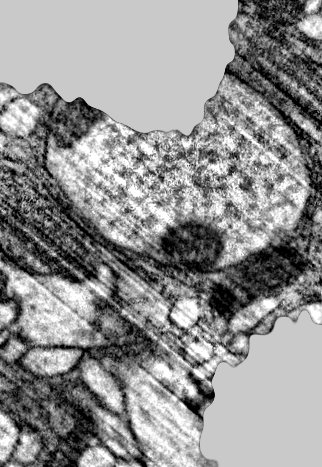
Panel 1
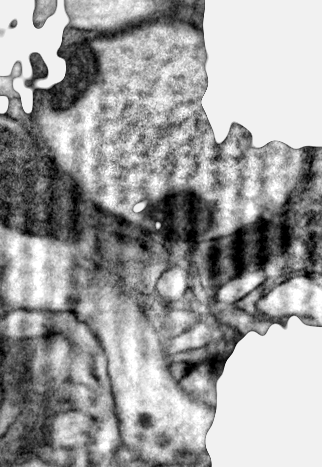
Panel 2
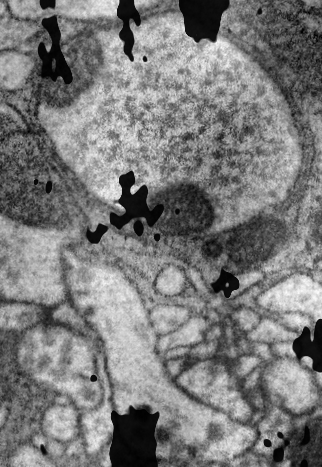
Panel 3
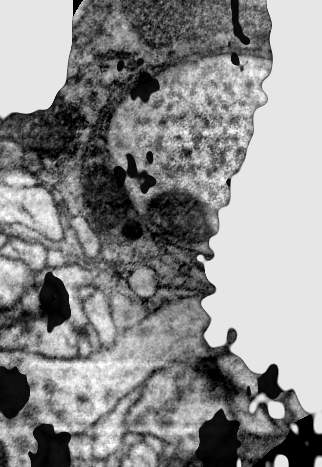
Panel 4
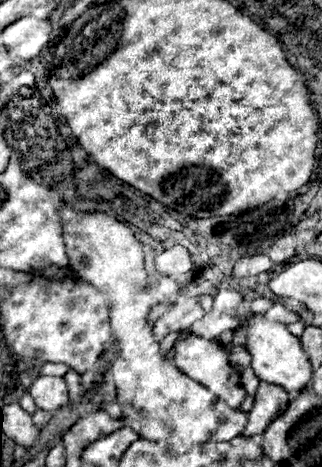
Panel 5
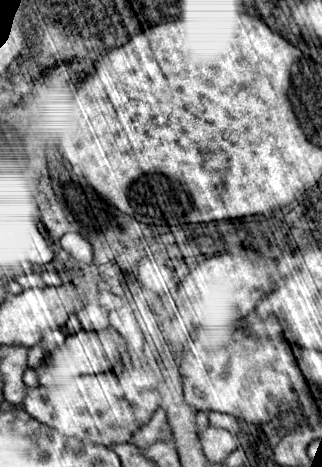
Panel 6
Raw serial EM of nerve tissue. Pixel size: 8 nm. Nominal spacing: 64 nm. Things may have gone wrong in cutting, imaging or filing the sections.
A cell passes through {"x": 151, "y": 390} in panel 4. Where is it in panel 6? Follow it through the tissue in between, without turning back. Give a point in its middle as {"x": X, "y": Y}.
{"x": 245, "y": 369}

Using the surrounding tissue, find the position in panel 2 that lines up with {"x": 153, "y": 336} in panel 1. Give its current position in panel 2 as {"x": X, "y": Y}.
{"x": 140, "y": 303}

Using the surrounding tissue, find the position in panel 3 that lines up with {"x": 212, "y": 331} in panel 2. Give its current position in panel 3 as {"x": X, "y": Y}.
{"x": 212, "y": 326}

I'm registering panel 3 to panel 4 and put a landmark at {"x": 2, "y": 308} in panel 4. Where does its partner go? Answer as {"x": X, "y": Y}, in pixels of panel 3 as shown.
{"x": 259, "y": 393}

